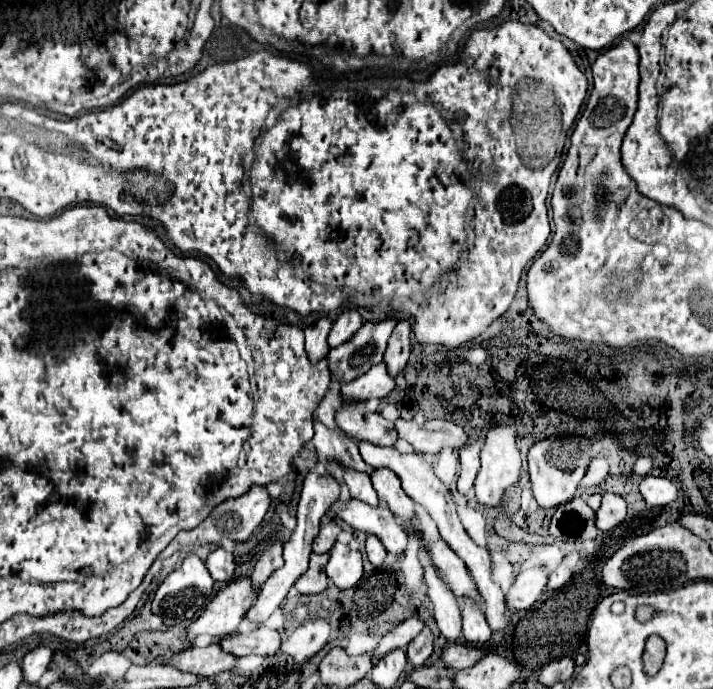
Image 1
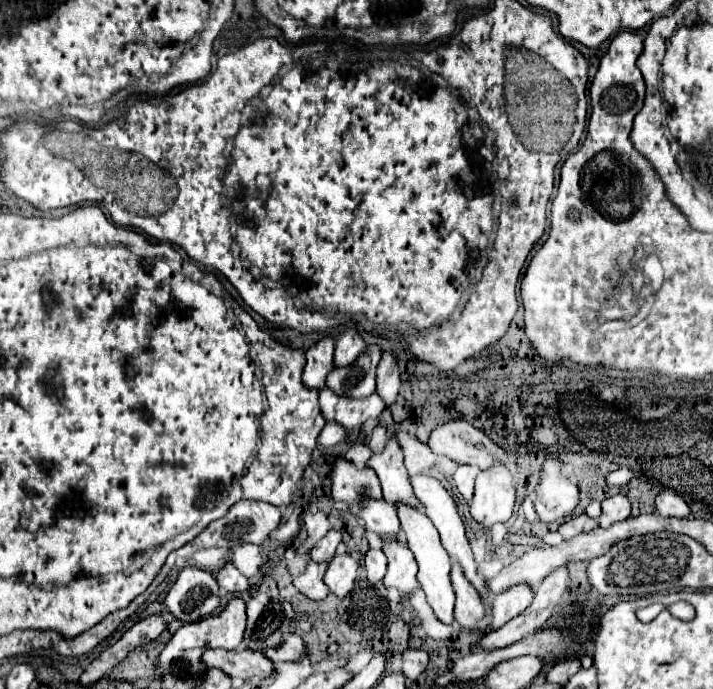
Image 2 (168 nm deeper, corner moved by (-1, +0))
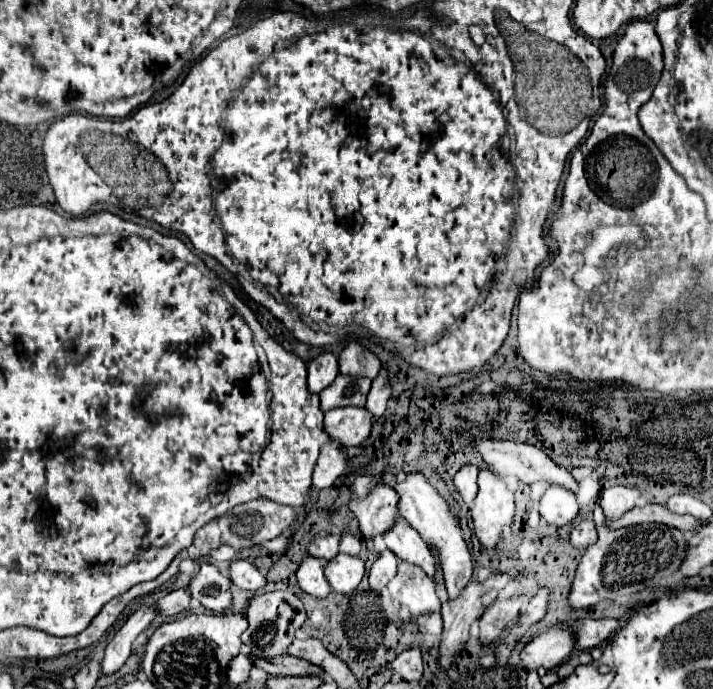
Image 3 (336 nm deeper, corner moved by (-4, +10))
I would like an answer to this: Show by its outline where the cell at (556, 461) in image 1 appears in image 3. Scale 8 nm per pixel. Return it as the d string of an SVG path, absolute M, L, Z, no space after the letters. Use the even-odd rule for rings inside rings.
M550 485L540 501L540 517L556 527L564 527L578 515L580 507L574 493L566 493L562 487Z

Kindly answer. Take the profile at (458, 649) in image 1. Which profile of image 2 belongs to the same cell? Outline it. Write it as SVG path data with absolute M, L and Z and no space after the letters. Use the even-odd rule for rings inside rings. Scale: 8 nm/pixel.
M567 565L555 569L551 575L547 575L543 579L543 583L539 585L539 589L535 591L533 603L521 615L507 621L503 627L483 635L483 639L479 639L479 643L473 645L473 651L495 651L495 649L509 647L515 641L519 641L519 639L535 633L539 627L543 627L543 623L551 615L553 607L557 605L557 601L563 597L565 589L567 589L567 579L569 579Z

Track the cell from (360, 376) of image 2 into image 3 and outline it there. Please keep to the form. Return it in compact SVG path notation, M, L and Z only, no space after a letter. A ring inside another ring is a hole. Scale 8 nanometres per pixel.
M336 377L334 385L320 393L320 409L330 411L338 407L364 407L366 395L370 391L370 381L358 377Z

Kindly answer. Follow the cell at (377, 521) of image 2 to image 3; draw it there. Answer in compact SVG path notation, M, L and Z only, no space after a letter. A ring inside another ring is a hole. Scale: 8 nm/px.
M400 517L398 525L394 525L394 529L390 529L390 533L386 533L384 541L386 541L386 547L398 559L418 565L420 569L424 569L424 573L430 579L434 579L434 575L436 575L434 557L432 557L428 545L418 537L418 533L414 533L414 529L410 529L410 525L406 525L404 517Z

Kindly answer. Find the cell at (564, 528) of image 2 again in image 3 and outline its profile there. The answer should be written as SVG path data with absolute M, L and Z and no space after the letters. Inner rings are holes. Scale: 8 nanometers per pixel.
M584 519L580 521L572 533L570 533L570 541L574 547L578 549L586 549L590 547L594 541L596 541L596 527L594 527L594 521L592 519Z

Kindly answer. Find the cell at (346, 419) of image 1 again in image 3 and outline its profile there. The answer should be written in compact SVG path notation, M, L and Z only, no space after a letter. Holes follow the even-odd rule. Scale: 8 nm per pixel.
M410 473L404 483L394 487L396 493L400 495L400 515L418 531L418 535L424 539L426 545L430 545L440 561L440 567L444 571L444 581L446 581L446 591L452 597L458 597L458 593L470 583L472 579L472 559L466 547L466 541L462 537L462 529L454 515L448 509L448 503L438 495L438 491L424 479L420 473Z

